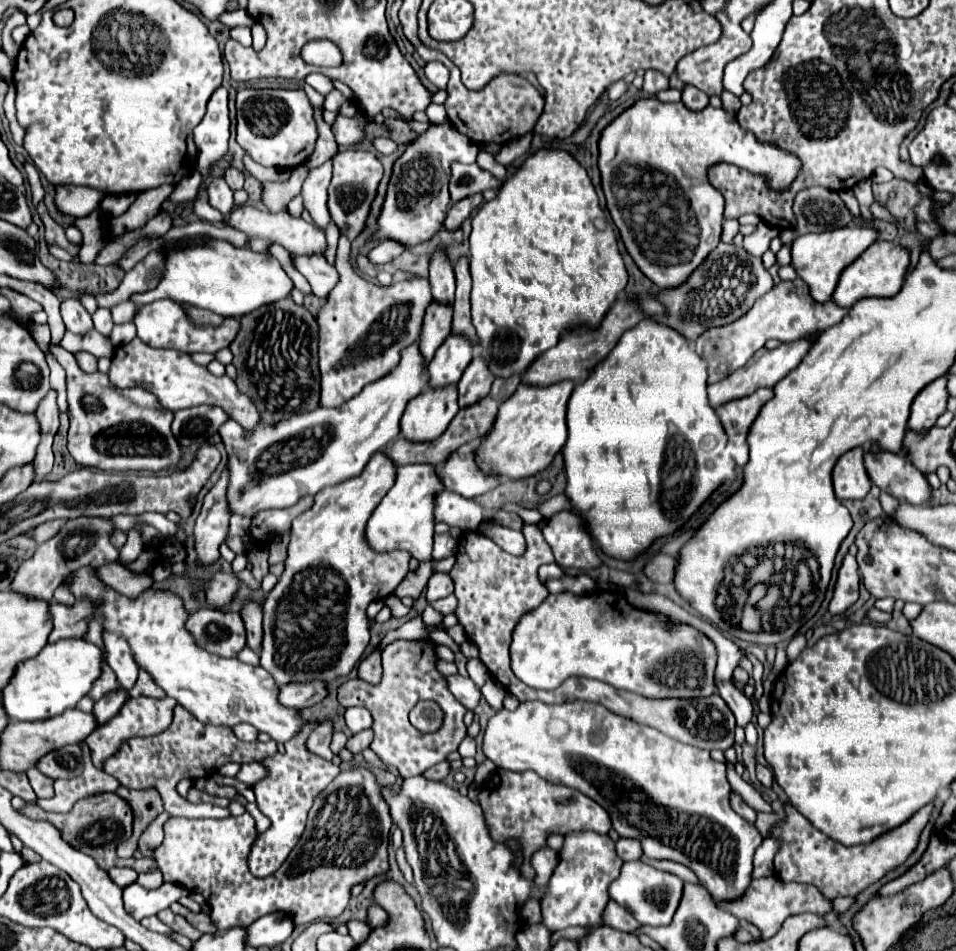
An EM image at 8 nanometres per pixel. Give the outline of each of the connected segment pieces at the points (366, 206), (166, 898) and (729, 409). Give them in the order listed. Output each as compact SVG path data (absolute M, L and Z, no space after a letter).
M348 148L348 150L340 150L334 156L334 176L332 176L332 182L328 188L328 196L330 196L328 208L330 208L332 220L338 224L340 232L346 234L350 240L354 240L362 232L380 180L382 180L382 164L372 152L362 150L362 148L358 148L358 150Z
M134 882L124 888L124 908L132 918L140 922L146 916L154 916L160 910L166 910L184 894L188 894L188 890L178 884L164 882L158 890L146 890L138 882Z
M758 388L754 394L730 400L716 408L722 426L728 434L728 452L738 464L738 476L749 460L748 430L756 420L760 408L774 396L773 388Z

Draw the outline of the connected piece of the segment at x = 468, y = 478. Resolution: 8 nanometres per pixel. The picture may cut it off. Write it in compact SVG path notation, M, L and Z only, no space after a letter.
M466 444L450 454L446 464L438 466L438 474L442 476L444 488L456 492L464 498L476 498L494 490L500 484L500 476L490 476L490 472L480 472L474 460L476 446Z

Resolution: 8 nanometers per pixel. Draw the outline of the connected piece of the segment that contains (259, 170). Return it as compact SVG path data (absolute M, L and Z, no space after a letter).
M248 154L244 156L244 164L246 164L246 170L262 184L264 182L286 182L292 174L292 170L284 170L284 168L264 168L264 166L256 164Z

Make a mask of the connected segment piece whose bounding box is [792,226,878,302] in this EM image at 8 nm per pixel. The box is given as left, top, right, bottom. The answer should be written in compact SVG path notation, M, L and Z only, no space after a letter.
M846 226L822 234L798 236L792 244L792 266L798 270L798 276L810 286L810 294L816 302L828 302L834 294L834 288L840 280L840 274L850 266L872 242L876 242L878 232L870 226Z

